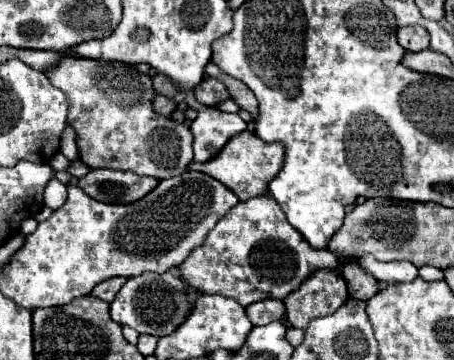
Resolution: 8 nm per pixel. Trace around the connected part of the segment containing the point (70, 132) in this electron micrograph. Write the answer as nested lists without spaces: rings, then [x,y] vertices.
[[[67,126],[67,130],[61,132],[61,146],[59,146],[59,152],[65,154],[69,160],[75,160],[79,158],[79,150],[77,150],[77,144],[75,144],[75,130]]]

